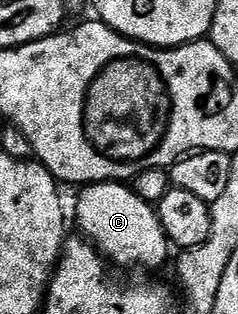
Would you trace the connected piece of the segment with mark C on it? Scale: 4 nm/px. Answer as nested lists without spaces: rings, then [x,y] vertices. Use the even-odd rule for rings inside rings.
[[[123,181],[93,182],[79,191],[80,199],[76,202],[76,222],[80,225],[79,233],[91,242],[109,263],[117,262],[120,266],[132,266],[135,262],[145,262],[150,269],[156,270],[168,258],[170,243],[160,223],[160,215],[153,203],[142,200],[131,185]]]

